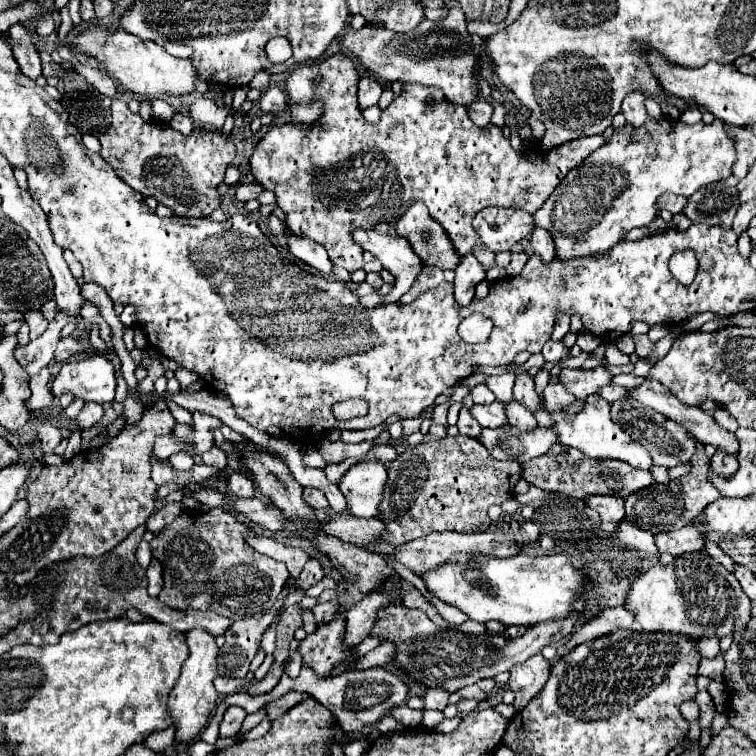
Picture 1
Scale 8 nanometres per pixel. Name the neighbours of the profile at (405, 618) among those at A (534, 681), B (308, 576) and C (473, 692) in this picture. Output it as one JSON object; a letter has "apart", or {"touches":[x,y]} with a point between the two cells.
{"A":{"touches":[524,661]},"B":"apart","C":{"touches":[466,685]}}

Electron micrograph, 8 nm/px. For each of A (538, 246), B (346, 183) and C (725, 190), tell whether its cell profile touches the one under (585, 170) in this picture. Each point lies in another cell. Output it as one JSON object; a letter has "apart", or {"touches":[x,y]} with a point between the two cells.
{"A":{"touches":[551,238]},"B":{"touches":[566,174]},"C":{"touches":[704,186]}}

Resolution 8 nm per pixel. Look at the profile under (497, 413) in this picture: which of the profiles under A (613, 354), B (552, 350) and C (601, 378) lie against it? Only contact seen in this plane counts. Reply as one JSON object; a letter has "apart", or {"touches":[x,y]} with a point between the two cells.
{"A":"apart","B":"apart","C":"apart"}

